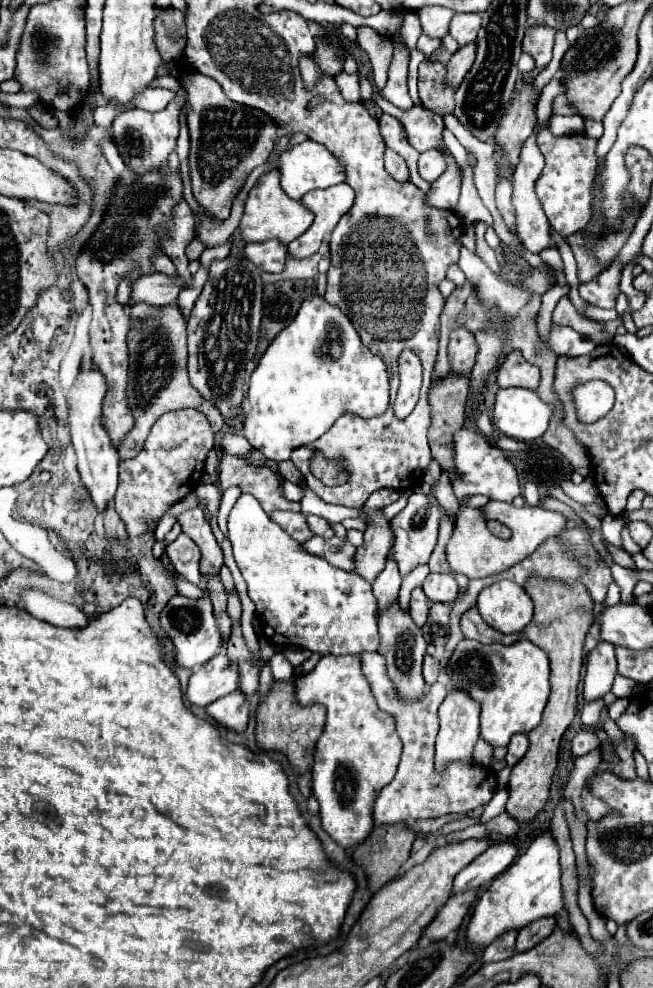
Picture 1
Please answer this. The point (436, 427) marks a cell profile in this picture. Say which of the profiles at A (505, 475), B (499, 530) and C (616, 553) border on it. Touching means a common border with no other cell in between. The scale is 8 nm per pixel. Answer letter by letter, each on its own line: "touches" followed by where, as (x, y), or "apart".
A: touches (454, 453)
B: apart
C: apart

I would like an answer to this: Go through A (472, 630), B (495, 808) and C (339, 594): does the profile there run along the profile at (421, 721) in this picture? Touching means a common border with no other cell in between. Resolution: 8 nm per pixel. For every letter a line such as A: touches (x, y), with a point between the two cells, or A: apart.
A: apart
B: touches (490, 799)
C: touches (366, 651)

